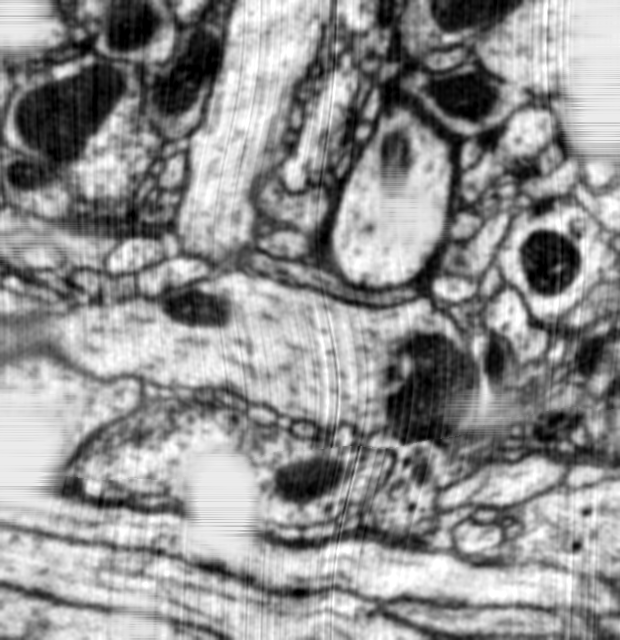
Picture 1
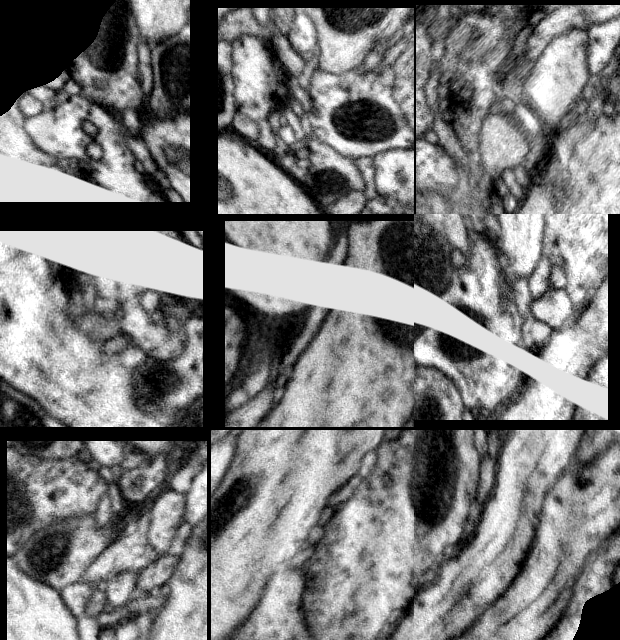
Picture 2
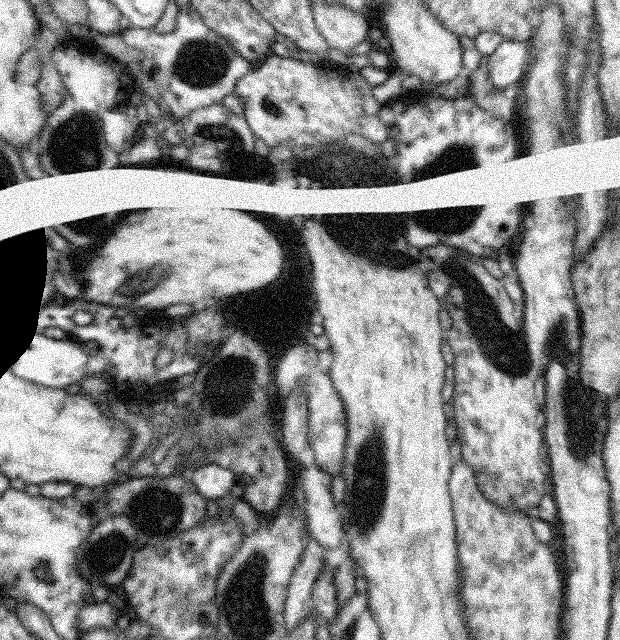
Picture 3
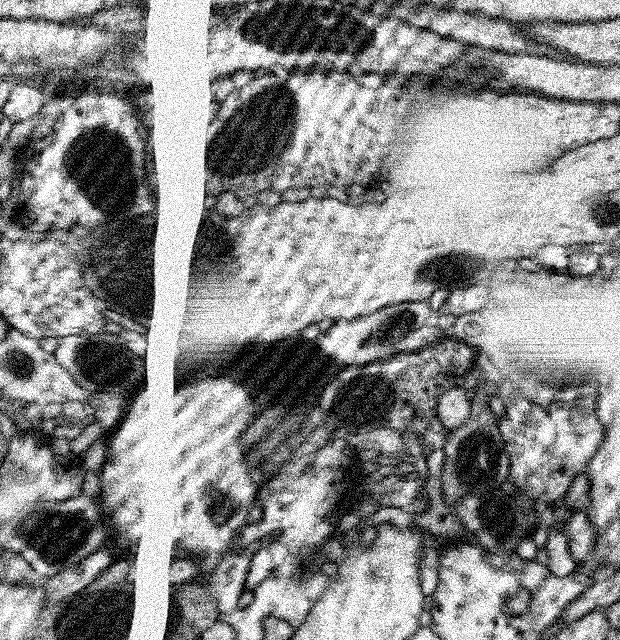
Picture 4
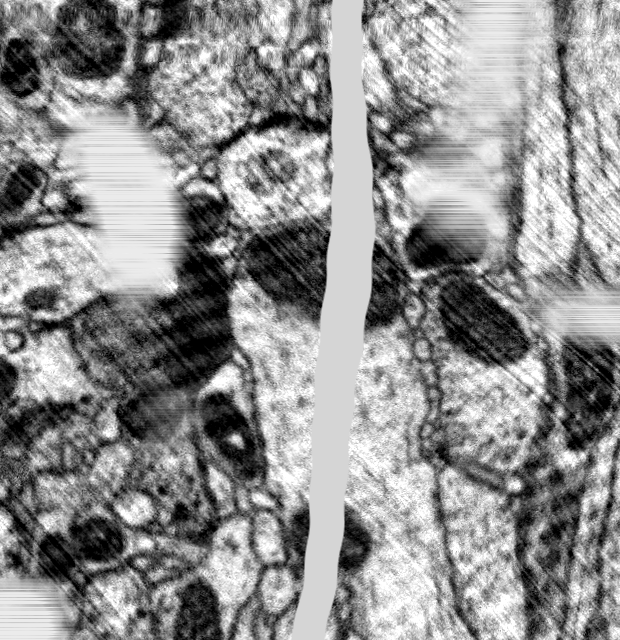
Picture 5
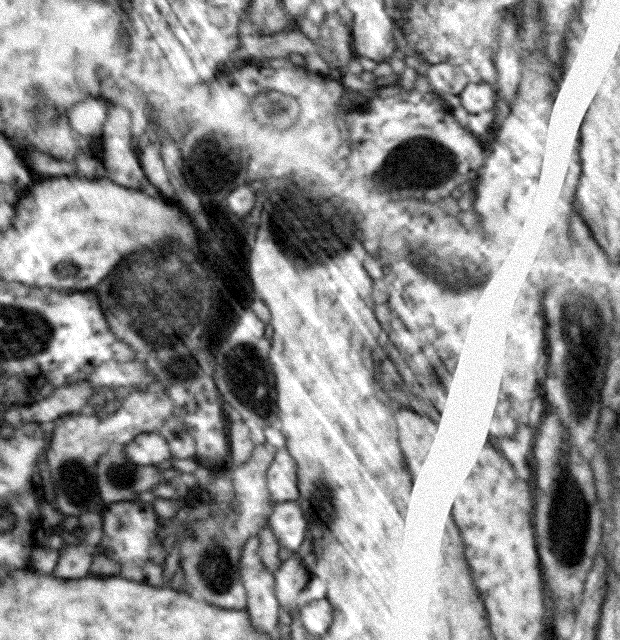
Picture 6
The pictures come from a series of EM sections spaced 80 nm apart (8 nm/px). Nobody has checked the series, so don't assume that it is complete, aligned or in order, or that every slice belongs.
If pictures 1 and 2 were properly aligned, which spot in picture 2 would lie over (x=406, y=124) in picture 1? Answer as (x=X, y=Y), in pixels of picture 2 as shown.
(x=177, y=143)

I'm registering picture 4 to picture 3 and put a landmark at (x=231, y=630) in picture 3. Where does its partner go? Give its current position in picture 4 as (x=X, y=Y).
(x=589, y=378)

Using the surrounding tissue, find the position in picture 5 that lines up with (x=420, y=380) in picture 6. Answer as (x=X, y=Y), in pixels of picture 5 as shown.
(x=466, y=438)

